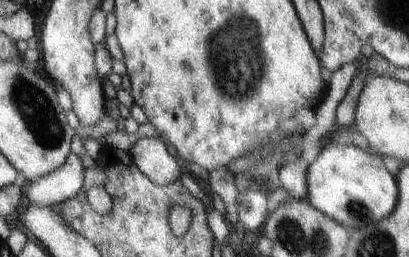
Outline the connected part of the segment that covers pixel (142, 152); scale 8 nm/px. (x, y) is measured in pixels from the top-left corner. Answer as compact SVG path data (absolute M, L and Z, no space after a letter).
M159 137L139 139L130 151L141 171L160 186L180 181L186 173L185 166L179 165L169 145Z

